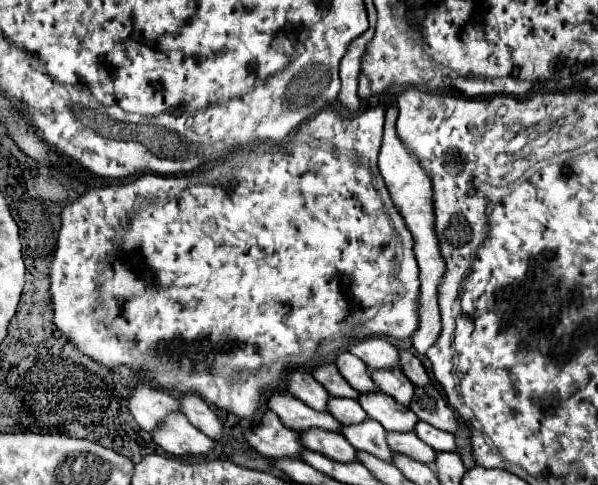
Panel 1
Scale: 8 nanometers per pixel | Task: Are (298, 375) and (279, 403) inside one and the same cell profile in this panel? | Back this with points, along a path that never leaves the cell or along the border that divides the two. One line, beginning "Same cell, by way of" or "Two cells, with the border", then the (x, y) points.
Two cells, with the border (286, 391), (291, 393), (296, 399), (307, 404), (307, 406), (322, 413), (328, 413)

